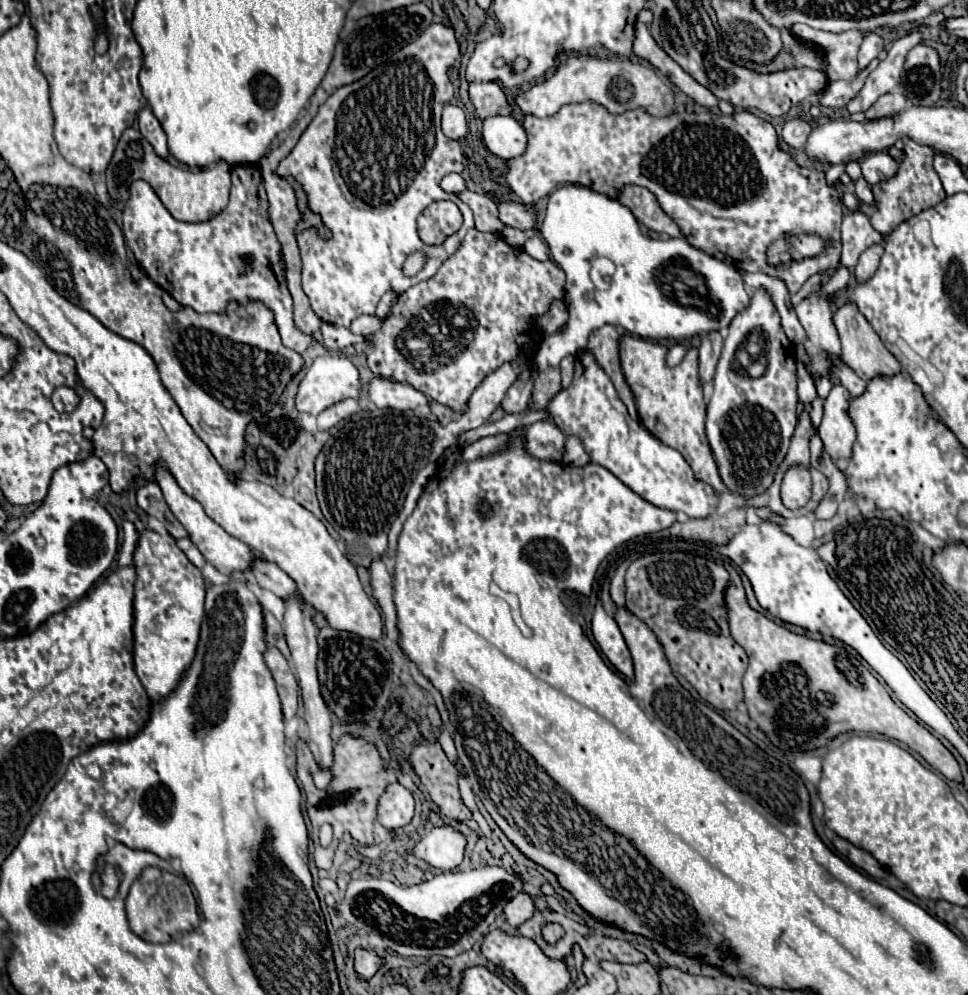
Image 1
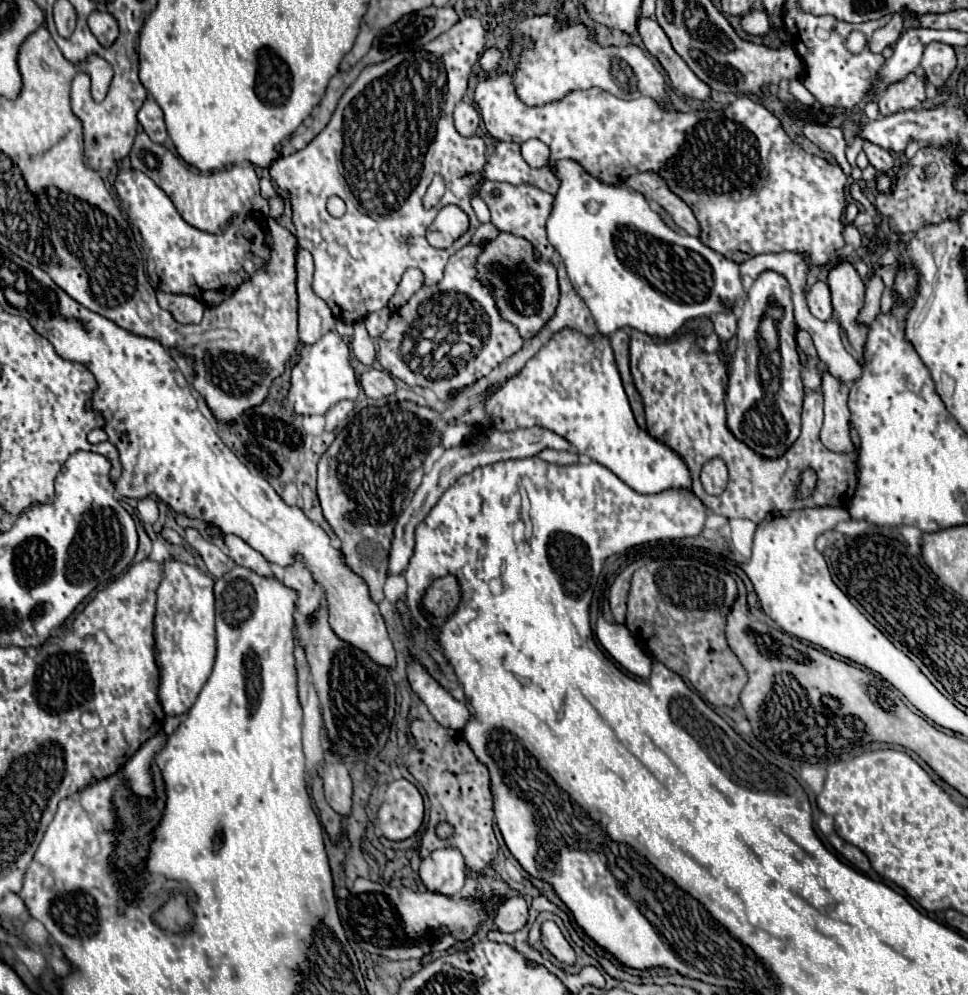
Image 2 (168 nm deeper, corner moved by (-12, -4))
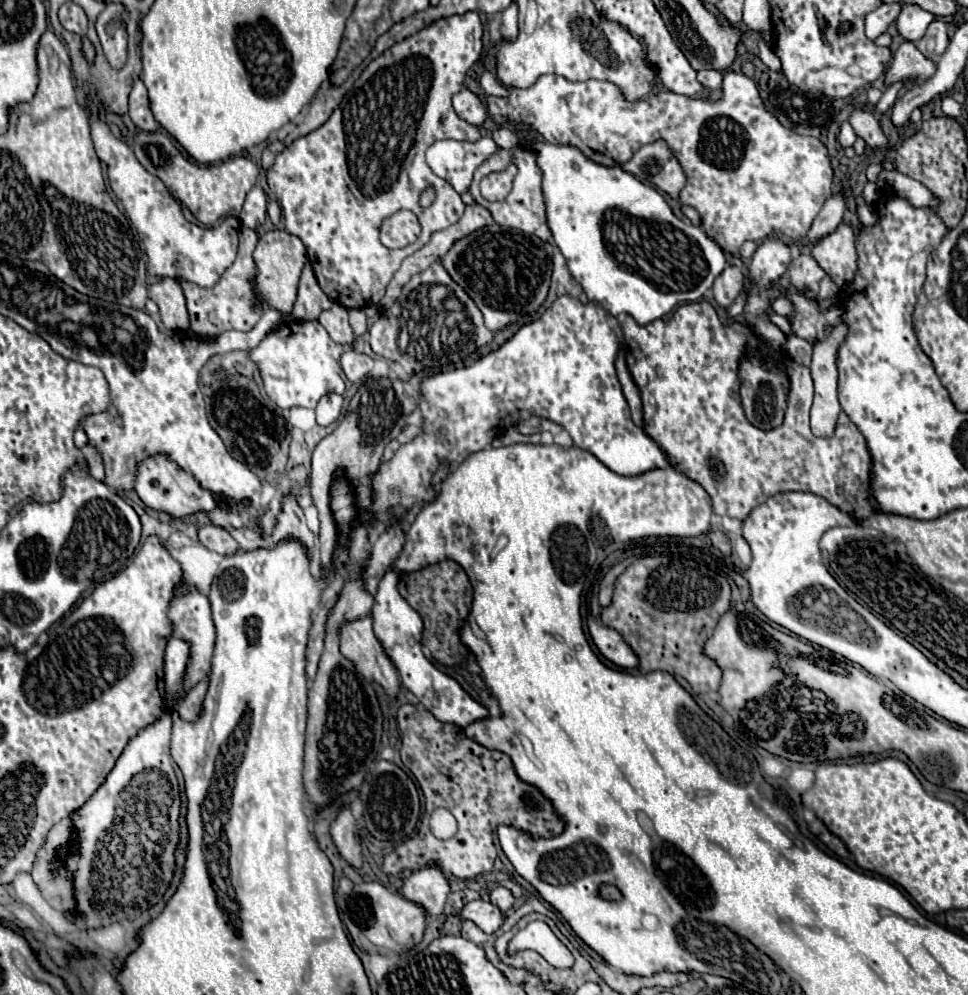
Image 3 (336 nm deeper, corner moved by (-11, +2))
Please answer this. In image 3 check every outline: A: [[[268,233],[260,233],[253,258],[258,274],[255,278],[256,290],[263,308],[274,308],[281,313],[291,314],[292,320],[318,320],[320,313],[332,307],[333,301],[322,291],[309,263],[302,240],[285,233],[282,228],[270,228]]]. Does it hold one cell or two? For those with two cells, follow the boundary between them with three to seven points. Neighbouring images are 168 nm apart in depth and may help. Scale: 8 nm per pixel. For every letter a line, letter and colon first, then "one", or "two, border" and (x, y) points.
A: two, border (308, 262), (301, 271), (291, 313)

